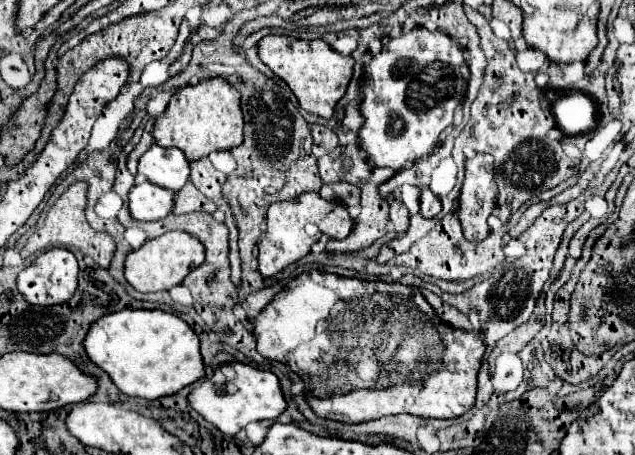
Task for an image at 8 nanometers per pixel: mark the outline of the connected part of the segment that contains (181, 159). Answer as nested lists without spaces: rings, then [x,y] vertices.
[[[153,144],[139,158],[139,172],[145,174],[149,182],[179,192],[187,184],[191,168],[179,148],[163,148]]]

